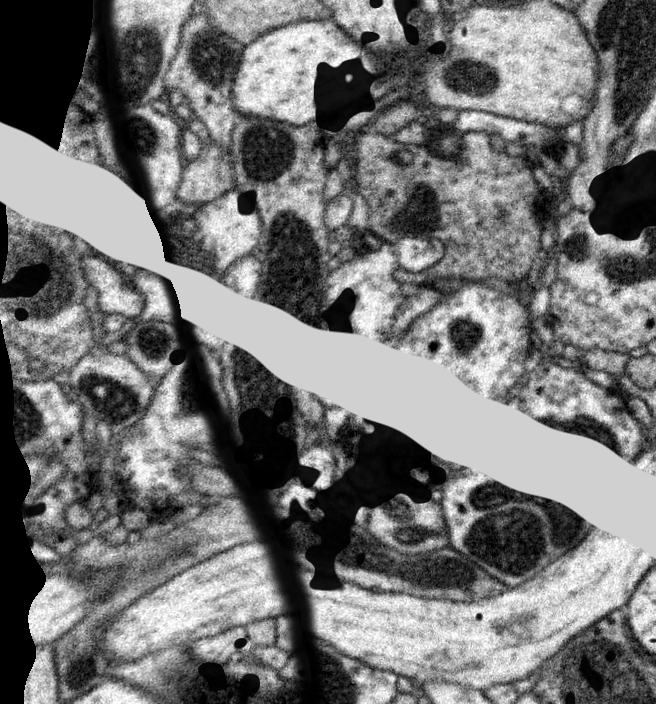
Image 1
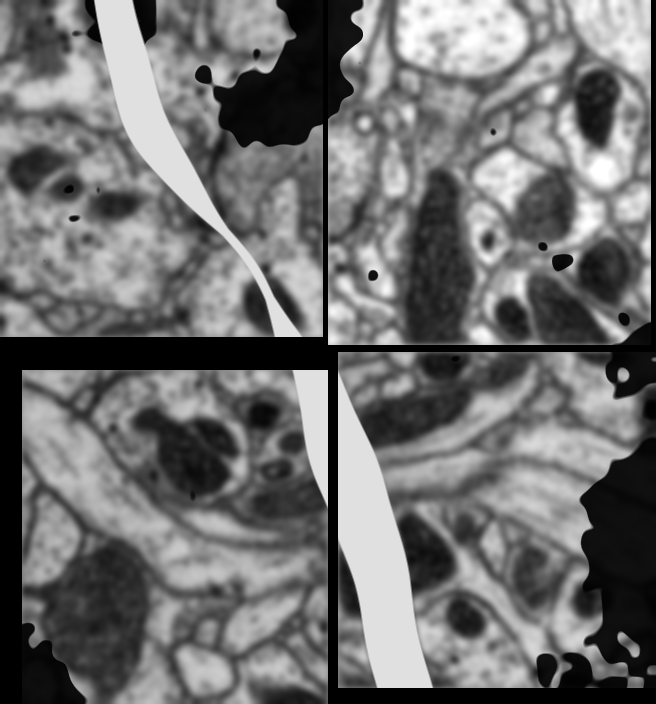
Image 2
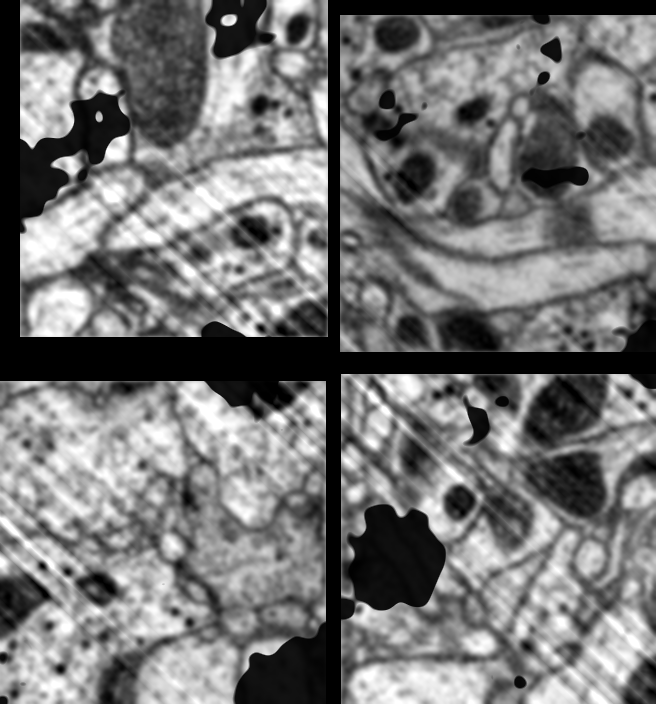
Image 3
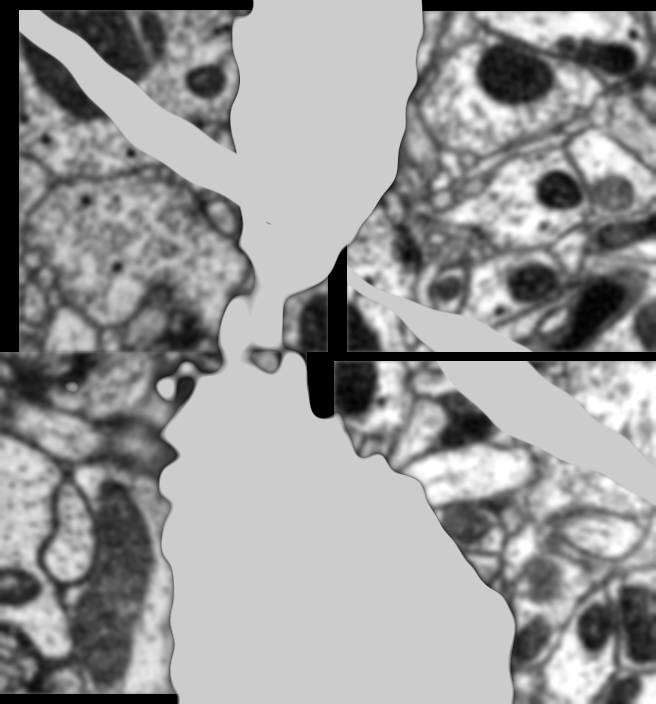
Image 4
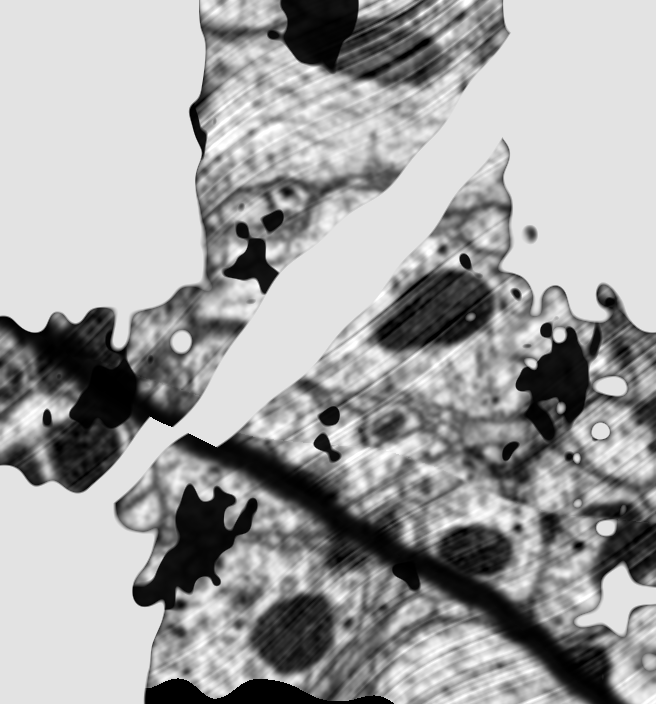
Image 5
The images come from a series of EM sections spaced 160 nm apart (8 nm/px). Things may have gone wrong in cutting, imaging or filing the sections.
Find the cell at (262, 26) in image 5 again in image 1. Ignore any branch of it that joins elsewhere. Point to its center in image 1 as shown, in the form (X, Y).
(653, 612)

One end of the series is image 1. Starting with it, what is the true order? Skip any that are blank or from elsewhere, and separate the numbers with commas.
1, 2, 3, 4, 5

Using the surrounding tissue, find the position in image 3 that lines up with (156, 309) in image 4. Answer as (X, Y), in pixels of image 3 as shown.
(96, 404)

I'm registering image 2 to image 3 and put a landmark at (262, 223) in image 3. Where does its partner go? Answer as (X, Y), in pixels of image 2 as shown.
(220, 476)

